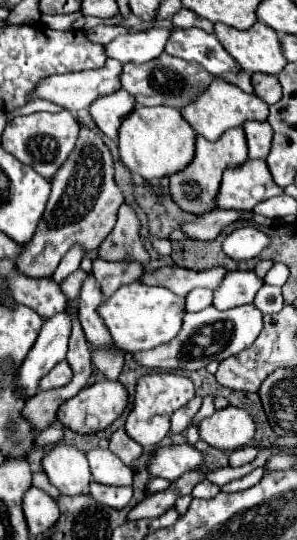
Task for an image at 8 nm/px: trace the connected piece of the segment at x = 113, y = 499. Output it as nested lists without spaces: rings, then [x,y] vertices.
[[[90,483],[90,495],[112,509],[124,509],[132,499],[132,487],[104,487],[100,483]]]

